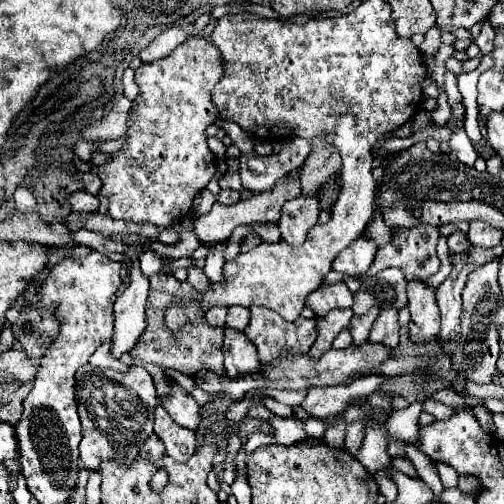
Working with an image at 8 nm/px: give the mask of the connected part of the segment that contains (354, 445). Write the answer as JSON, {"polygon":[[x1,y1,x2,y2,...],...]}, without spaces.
{"polygon":[[357,421,357,423,347,425,347,429,345,429,345,449,347,449,349,453,353,453,353,455,357,455,359,447,361,447,363,427,365,427,365,423,363,423,363,421]]}

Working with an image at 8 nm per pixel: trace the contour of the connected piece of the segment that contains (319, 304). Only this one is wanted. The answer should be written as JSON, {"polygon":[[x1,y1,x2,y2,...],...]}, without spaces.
{"polygon":[[335,283,335,285,323,285,315,289,311,295,307,295,305,305,317,315,323,317,331,309,337,307,351,307,353,305,353,295,347,289,345,283]]}

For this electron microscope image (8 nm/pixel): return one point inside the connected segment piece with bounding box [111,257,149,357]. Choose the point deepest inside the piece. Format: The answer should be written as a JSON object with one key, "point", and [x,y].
{"point":[129,306]}

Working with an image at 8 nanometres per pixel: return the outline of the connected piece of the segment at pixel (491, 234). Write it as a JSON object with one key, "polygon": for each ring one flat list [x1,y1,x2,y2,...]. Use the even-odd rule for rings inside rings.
{"polygon":[[473,221,469,223,469,233,467,233,467,239,473,247,497,247,501,243,501,237,503,237,503,231,491,227,489,223,483,223,483,221]]}

